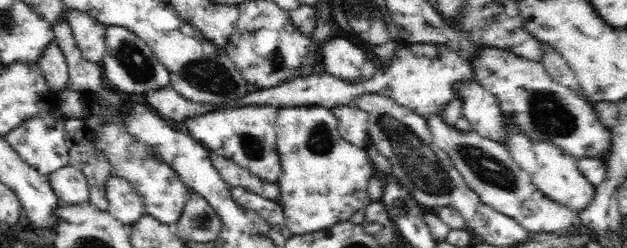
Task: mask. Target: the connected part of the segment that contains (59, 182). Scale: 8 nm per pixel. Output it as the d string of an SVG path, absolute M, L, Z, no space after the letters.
M68 165L49 174L47 178L61 203L81 204L89 201L90 188L81 170Z

